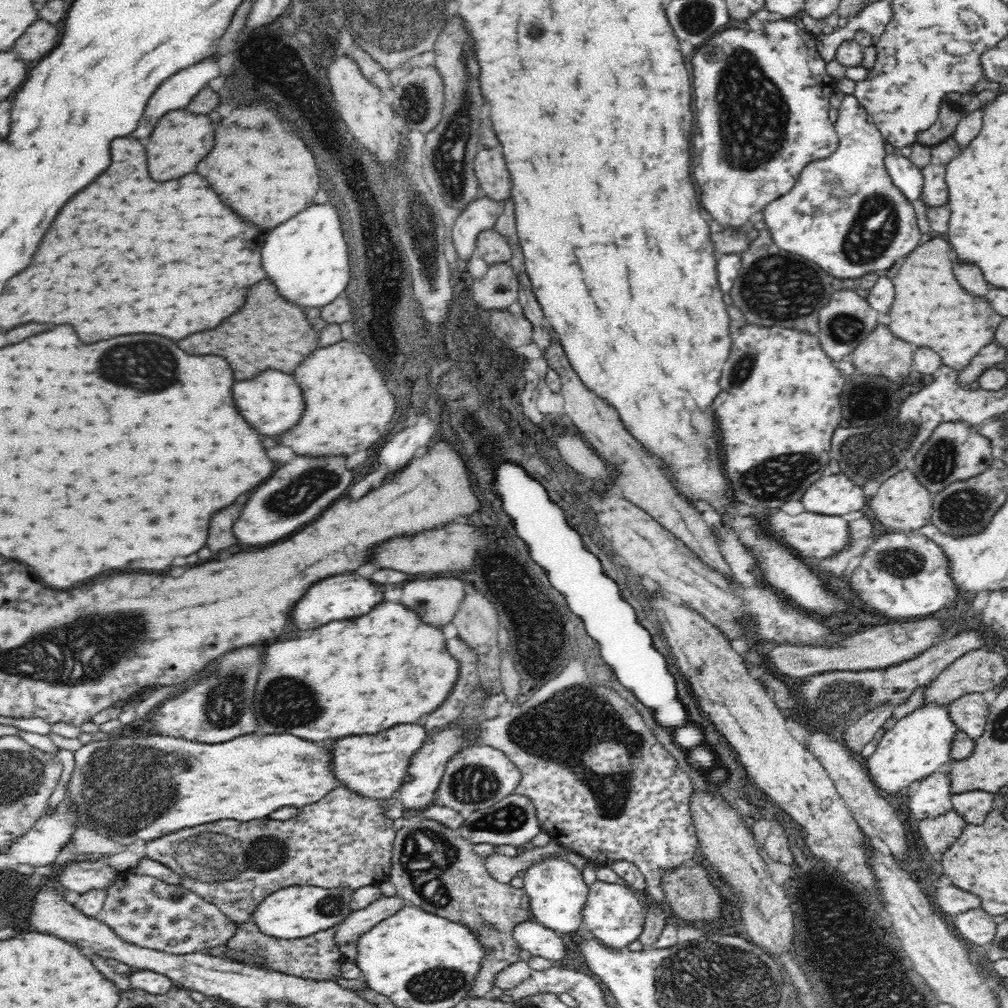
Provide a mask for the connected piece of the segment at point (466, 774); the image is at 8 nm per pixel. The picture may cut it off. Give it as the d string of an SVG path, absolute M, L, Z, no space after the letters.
M472 745L463 748L446 765L442 780L436 791L438 804L457 810L473 813L489 809L502 799L513 795L522 780L520 769L497 748L486 745Z

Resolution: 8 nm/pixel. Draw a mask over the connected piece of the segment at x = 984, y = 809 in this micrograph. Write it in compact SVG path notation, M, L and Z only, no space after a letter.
M979 790L953 794L952 810L964 819L964 824L981 825L988 813L994 809L994 798L995 793Z

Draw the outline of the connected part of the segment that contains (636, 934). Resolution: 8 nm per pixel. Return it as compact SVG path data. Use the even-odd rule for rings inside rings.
M596 881L592 884L582 916L581 922L585 924L586 930L594 935L594 939L602 940L606 947L614 950L626 950L632 942L639 940L640 934L644 932L647 917L638 896L622 881Z

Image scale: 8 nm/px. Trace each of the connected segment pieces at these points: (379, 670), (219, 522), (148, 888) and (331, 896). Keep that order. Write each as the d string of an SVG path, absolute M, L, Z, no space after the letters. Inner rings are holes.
M384 602L384 604L378 604L370 614L366 614L362 618L336 620L332 624L316 628L308 638L296 638L296 640L272 644L266 650L264 668L260 670L260 676L256 682L256 690L252 696L252 711L256 717L256 726L262 730L262 734L294 734L294 736L310 738L310 740L338 740L344 736L376 734L376 732L388 730L390 726L396 726L396 724L412 724L412 722L417 722L421 716L436 710L446 700L456 678L458 678L458 661L446 652L446 639L442 631L420 622L414 612L410 612L408 608L404 608L398 602Z
M232 504L232 506L224 508L224 512L218 512L212 518L210 534L208 534L208 538L210 538L208 540L208 548L210 550L216 552L216 550L222 550L222 548L228 548L228 546L234 546L236 544L234 534L232 534L232 526L238 520L240 510L242 510L240 504Z
M128 871L116 879L106 891L105 903L97 918L106 923L120 939L141 948L169 952L174 955L202 953L225 944L236 936L237 932L241 932L238 923L230 920L215 904L184 888L181 883L168 884L153 876Z
M298 886L286 887L269 894L252 912L251 922L256 923L260 933L276 939L294 940L316 934L338 924L351 911L352 891L338 887L333 889Z

